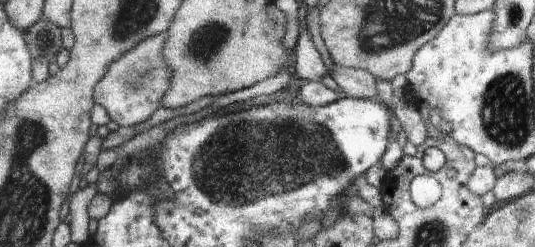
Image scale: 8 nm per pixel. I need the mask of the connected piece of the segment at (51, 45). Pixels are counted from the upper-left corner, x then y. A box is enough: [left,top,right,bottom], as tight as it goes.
[24,20,62,66]

